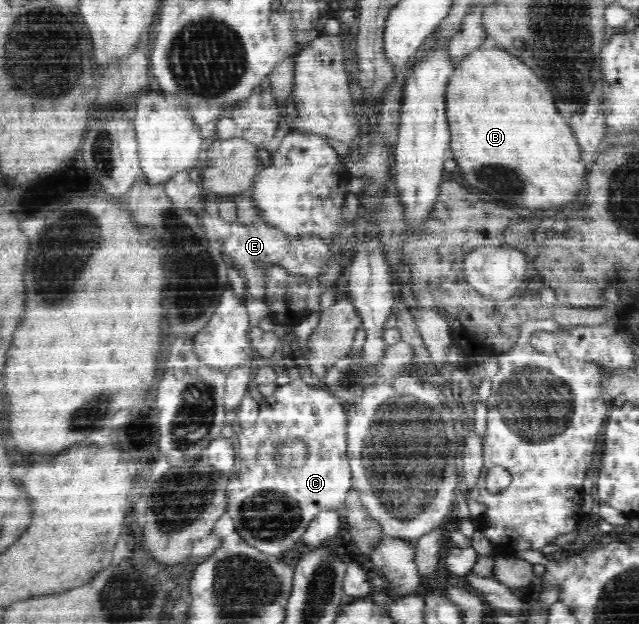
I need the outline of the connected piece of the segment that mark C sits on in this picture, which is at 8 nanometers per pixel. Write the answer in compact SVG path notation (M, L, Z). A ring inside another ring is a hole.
M300 379L276 386L270 397L262 399L264 405L276 407L262 407L260 419L252 427L236 430L236 437L240 437L236 439L240 445L236 465L240 485L228 493L228 515L243 541L274 557L292 549L322 511L343 512L347 493L353 488L346 461L344 407L328 391L316 389L323 387L321 384L308 385ZM288 438L302 438L306 444L308 459L302 467L278 467L274 463L276 443Z

